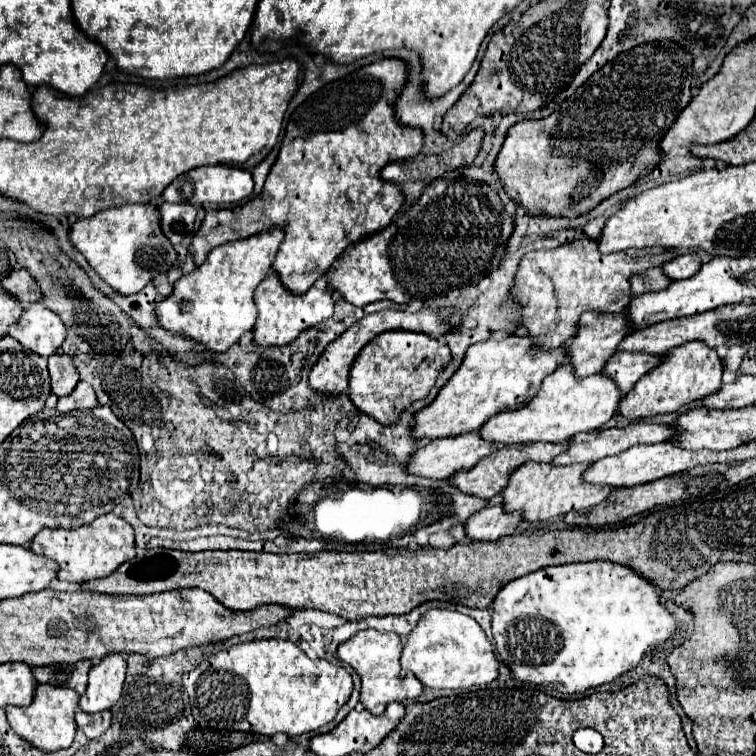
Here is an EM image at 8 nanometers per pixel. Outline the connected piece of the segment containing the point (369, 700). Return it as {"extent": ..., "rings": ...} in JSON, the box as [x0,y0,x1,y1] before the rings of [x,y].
{"extent":[336,628,422,716],"rings":[[[372,628],[354,634],[350,640],[346,640],[346,644],[338,646],[338,652],[336,652],[338,660],[350,664],[360,676],[362,680],[360,702],[374,716],[380,716],[386,710],[386,704],[390,702],[416,700],[422,694],[422,684],[418,684],[416,676],[406,674],[404,678],[400,678],[400,652],[402,652],[402,640],[398,634],[392,634],[392,632],[382,634]]]}

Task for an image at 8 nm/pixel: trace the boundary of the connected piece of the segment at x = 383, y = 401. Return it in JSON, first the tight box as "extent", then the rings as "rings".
{"extent":[348,330,450,424],"rings":[[[392,330],[376,336],[370,344],[364,346],[364,350],[358,354],[358,358],[352,364],[350,370],[350,386],[348,386],[348,396],[352,404],[366,416],[372,416],[380,424],[394,424],[398,422],[400,414],[414,404],[416,400],[422,400],[428,396],[430,388],[434,386],[436,378],[442,374],[442,368],[450,364],[450,348],[426,334],[420,332],[406,332],[406,330]]]}

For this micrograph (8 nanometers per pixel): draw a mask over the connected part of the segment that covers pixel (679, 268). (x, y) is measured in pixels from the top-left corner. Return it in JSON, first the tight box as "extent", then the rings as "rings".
{"extent":[662,252,702,280],"rings":[[[688,252],[688,254],[674,258],[672,262],[666,262],[662,268],[672,280],[684,280],[684,278],[694,276],[694,272],[698,272],[700,266],[702,266],[702,262],[700,262],[698,254]]]}

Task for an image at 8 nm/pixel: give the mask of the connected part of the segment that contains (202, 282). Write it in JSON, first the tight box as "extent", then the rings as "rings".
{"extent":[156,228,282,352],"rings":[[[268,228],[246,240],[214,248],[208,258],[194,272],[182,276],[174,284],[174,292],[156,306],[158,324],[210,352],[226,352],[244,332],[254,328],[258,316],[252,300],[254,288],[270,272],[282,238],[282,228]]]}

